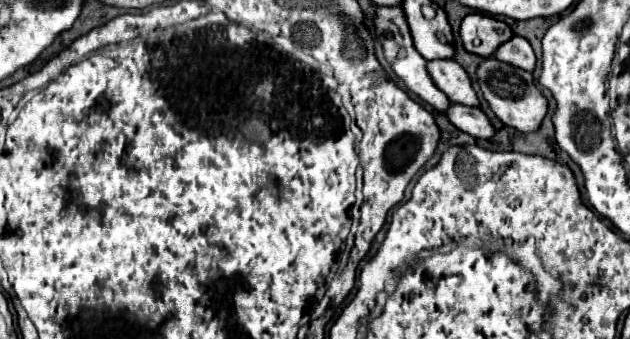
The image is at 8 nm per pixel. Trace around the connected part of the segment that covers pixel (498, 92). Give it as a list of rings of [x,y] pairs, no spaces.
[[[488,57],[478,65],[476,79],[478,79],[482,95],[488,101],[490,109],[504,125],[514,127],[522,133],[530,133],[540,127],[540,123],[548,111],[548,101],[538,91],[538,87],[534,87],[532,73],[518,69],[518,67],[512,67],[508,63],[502,63],[496,57]]]

